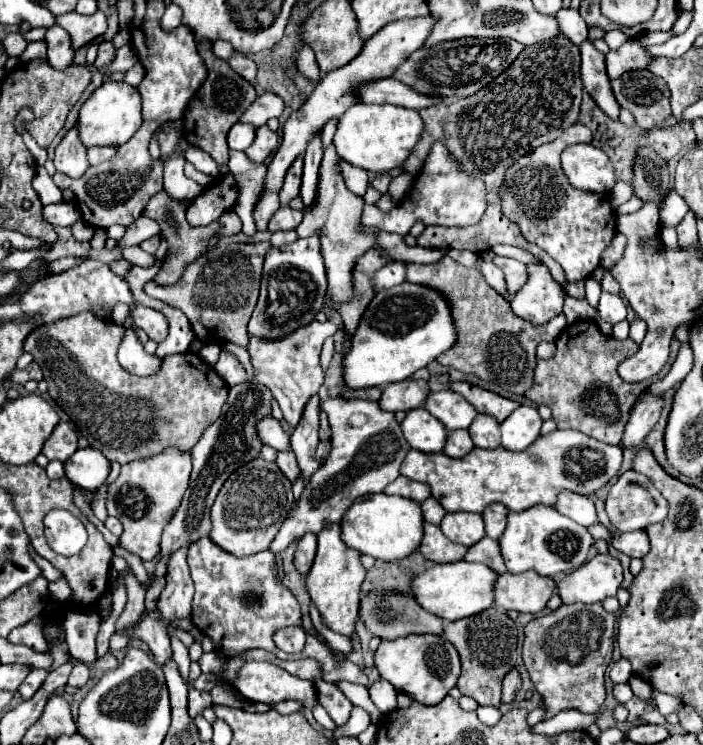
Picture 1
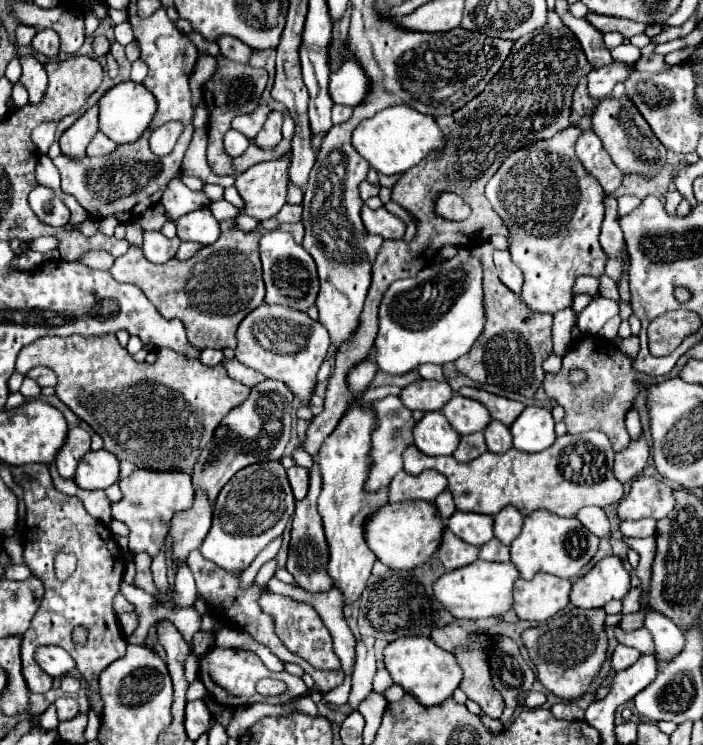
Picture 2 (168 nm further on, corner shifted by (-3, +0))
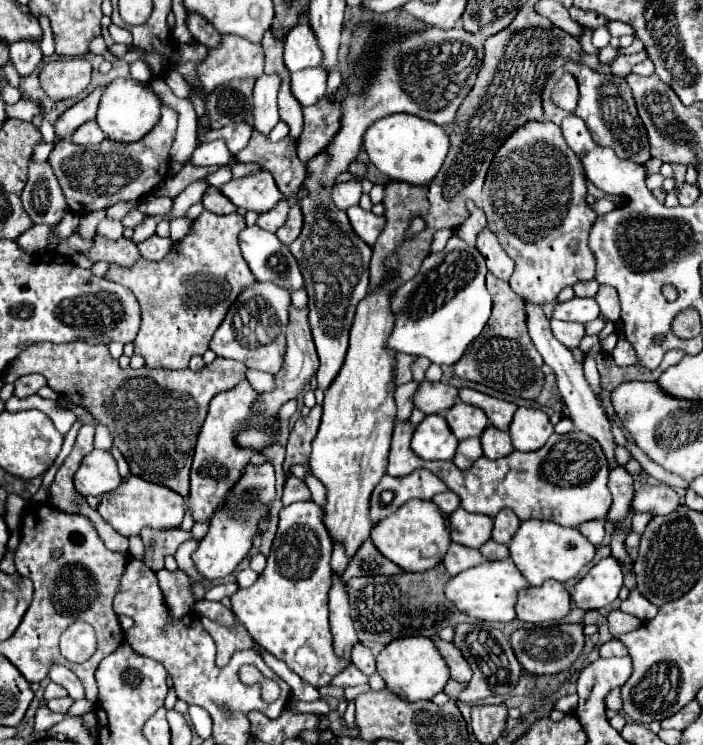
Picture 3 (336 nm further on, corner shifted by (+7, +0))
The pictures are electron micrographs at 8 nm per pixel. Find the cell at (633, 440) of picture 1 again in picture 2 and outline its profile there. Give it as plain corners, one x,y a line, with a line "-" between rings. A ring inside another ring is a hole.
640,434
638,440
630,440
630,444
616,454
616,464
614,464
614,474
616,478
624,484
630,482
640,474
648,460
648,444
644,434

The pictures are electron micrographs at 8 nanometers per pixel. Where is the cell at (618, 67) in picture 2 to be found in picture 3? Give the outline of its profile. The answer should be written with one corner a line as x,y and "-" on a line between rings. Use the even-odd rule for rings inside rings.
564,74
558,82
556,88
552,92
552,102
566,110
566,112
574,112
576,104
578,104
578,86
576,86
576,78
572,78
572,74

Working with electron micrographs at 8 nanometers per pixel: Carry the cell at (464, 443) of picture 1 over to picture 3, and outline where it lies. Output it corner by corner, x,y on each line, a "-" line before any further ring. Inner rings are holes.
468,438
468,440
464,440
464,442
458,444
456,456
454,456
454,464
456,464
460,470
466,470
466,468
470,468
480,456
482,456
480,440
478,440
478,438

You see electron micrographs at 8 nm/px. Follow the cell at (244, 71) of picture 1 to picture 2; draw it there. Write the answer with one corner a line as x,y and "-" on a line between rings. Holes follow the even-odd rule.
226,36
226,38
218,38
218,46
220,46
220,54
222,56
226,56
226,58
238,62
238,64
248,64
250,62
252,50
244,42

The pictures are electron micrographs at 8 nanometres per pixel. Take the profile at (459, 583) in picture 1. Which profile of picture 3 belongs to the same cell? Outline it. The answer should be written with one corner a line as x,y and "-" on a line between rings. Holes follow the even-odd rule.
510,558
498,562
484,562
482,566
468,568
458,576
448,580
446,598
456,604
456,608
472,618
488,620
488,622
512,622
516,618
514,606
516,598
522,590
530,588
530,582
520,574

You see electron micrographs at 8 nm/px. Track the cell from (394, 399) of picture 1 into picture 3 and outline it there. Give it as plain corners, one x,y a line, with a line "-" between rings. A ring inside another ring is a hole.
420,382
420,390
414,394
414,404
424,414
444,414
458,400
458,388
444,382

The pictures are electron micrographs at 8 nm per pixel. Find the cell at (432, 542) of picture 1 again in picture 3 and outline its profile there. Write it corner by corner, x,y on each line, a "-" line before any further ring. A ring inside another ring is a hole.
452,542
448,548
448,554
442,560
442,566
448,570
450,576
456,576
456,574
460,574
472,566
478,566
482,562
486,562
486,558
480,554
480,550
464,548
464,546

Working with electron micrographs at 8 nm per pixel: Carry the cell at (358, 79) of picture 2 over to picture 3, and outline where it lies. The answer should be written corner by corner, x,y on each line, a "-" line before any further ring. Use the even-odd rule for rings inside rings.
308,68
290,74
290,90
302,106
316,104
326,94
326,76
320,68

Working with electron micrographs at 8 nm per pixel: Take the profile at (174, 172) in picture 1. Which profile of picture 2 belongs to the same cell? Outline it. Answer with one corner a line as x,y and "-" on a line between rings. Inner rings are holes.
178,176
178,178
170,180
168,188
164,190
162,204
166,208
166,218
176,222
180,216
206,206
206,196
202,190
192,192
188,186
184,186
184,182

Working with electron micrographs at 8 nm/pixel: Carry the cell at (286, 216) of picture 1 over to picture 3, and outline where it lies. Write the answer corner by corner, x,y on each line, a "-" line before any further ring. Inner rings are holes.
280,200
272,210
268,210
268,212
264,212
264,214
260,214
260,218
258,218
258,222
256,222
256,224
258,224
260,228
268,230
268,232
276,232
276,230
286,222
288,208
290,208
290,204
288,204
286,200

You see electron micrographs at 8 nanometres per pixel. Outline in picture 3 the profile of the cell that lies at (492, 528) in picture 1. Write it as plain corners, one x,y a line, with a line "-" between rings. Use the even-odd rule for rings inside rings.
510,508
500,510
500,514
494,518
492,540
498,542
498,544
508,544
512,540
512,536
516,534
518,526
520,526
520,520
518,520
518,516

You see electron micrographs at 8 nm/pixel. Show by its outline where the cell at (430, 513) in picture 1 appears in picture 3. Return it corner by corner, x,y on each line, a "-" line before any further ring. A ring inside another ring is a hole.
446,490
446,492
442,492
442,494
436,494
436,496
432,498
432,502
438,504
438,508
440,508
444,514
452,514
452,512
460,506
460,498
458,498
454,492
450,492
450,490

